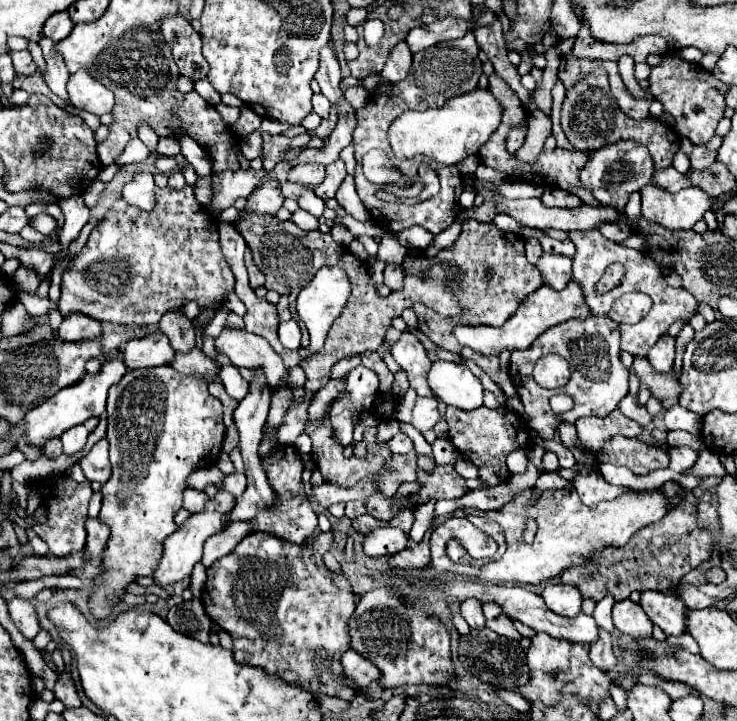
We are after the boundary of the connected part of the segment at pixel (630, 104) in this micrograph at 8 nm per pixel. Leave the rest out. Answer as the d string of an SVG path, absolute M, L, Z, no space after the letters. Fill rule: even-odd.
M592 62L590 66L604 68L610 78L610 89L619 108L630 118L642 120L650 116L650 100L636 100L634 96L628 94L628 90L622 84L622 78L618 74L618 64L616 62Z

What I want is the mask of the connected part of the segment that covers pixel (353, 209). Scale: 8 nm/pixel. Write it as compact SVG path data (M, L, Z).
M346 176L344 178L344 182L342 182L342 186L338 188L338 192L336 192L336 200L340 202L340 206L350 214L350 216L354 216L356 220L368 220L370 218L370 214L368 214L368 210L364 208L364 204L358 200L358 194L356 194L356 190L354 190L354 178L352 176Z

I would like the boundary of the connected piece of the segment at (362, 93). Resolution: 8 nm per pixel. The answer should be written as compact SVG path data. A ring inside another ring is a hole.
M352 86L344 92L346 100L354 106L354 108L362 108L368 102L368 92L362 86Z

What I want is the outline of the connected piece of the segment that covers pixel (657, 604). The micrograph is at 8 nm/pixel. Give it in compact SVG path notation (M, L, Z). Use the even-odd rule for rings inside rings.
M644 592L640 606L648 618L664 630L664 634L686 632L686 604L674 592Z

